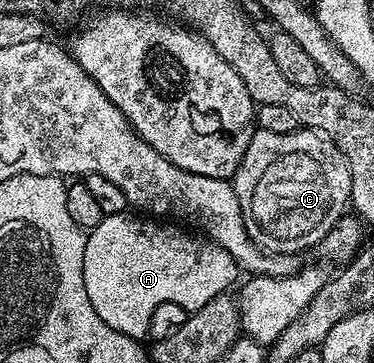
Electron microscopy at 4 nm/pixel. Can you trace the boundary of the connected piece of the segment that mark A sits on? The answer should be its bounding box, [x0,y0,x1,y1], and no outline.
[84,212,240,339]

